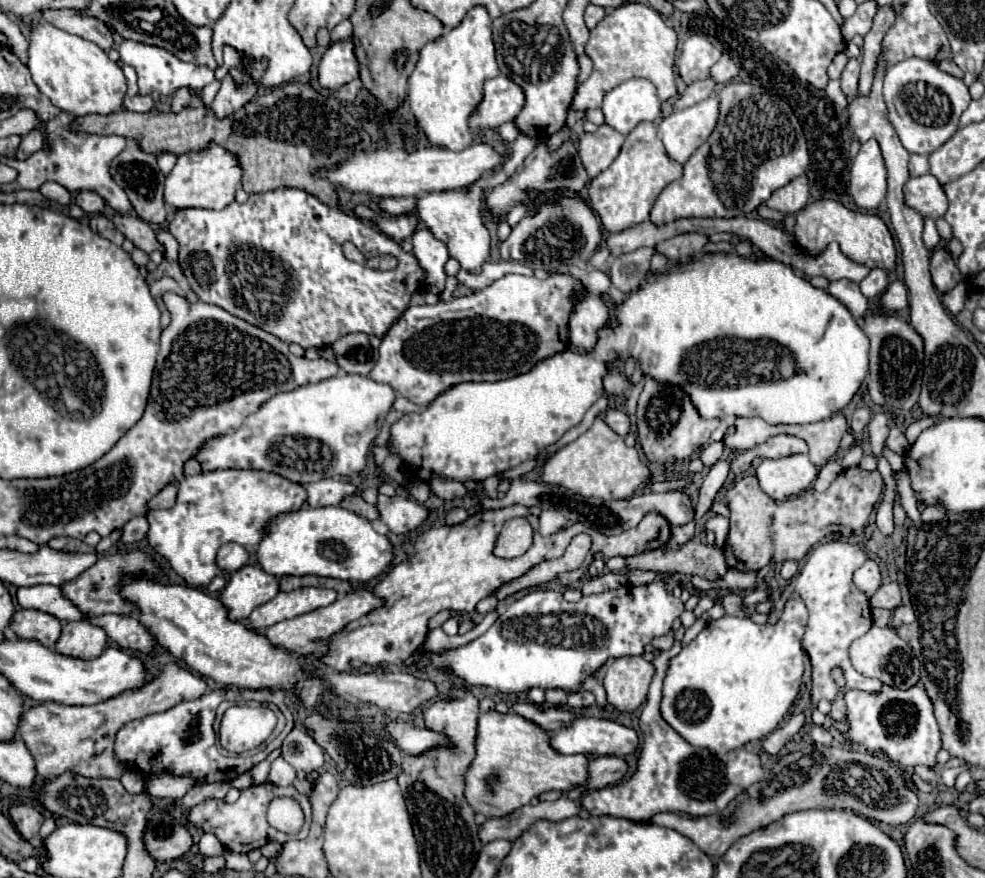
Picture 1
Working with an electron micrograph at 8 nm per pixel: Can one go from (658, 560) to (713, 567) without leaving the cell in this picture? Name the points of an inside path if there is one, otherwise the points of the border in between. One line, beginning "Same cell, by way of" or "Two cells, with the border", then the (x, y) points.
Same cell, by way of (686, 566)

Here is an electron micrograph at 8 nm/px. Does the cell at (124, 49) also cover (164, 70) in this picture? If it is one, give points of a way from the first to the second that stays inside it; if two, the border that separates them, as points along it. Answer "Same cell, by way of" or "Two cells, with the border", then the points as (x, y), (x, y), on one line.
Same cell, by way of (144, 58)

